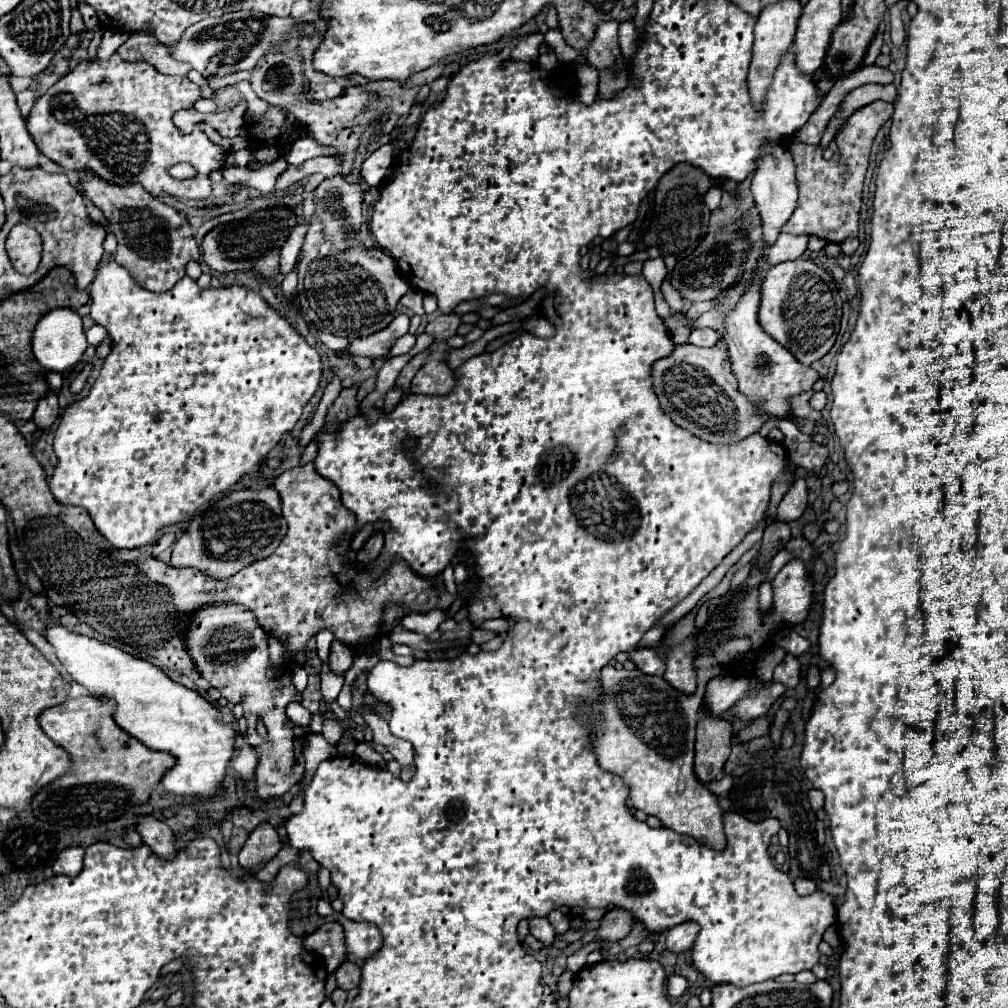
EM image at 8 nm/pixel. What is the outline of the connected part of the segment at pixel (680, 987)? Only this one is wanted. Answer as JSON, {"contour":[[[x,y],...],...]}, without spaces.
{"contour":[[[673,974],[673,976],[669,976],[669,980],[667,980],[667,992],[669,992],[669,996],[673,996],[673,998],[679,998],[685,990],[688,989],[687,980],[679,975]]]}

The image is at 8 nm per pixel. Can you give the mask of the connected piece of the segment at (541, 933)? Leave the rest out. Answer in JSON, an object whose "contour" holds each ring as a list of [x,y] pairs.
{"contour":[[[531,918],[531,920],[529,920],[529,932],[531,932],[539,942],[543,942],[545,946],[549,946],[549,944],[553,942],[553,938],[555,938],[555,930],[553,930],[553,926],[549,924],[547,918]]]}

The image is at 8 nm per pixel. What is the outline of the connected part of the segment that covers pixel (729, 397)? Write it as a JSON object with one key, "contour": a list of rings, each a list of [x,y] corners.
{"contour":[[[721,334],[717,336],[719,342],[711,348],[675,344],[669,356],[653,362],[651,376],[663,412],[669,414],[677,426],[687,428],[707,442],[731,444],[747,438],[753,432],[759,432],[769,416],[751,414],[751,402],[747,402],[747,398],[743,398],[735,386],[735,378],[729,368],[727,344]]]}

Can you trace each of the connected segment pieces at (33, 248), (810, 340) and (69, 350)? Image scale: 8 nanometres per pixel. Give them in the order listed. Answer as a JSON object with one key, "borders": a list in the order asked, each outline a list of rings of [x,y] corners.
{"borders":[[[[15,224],[7,236],[7,254],[19,274],[33,274],[41,262],[39,232],[27,224]]],[[[791,260],[771,266],[761,280],[759,324],[801,364],[813,364],[835,344],[841,320],[841,296],[833,278],[811,260]]],[[[55,308],[39,320],[39,326],[33,334],[33,354],[35,360],[49,372],[67,372],[71,370],[85,354],[87,340],[81,326],[81,316],[69,308]]]]}

